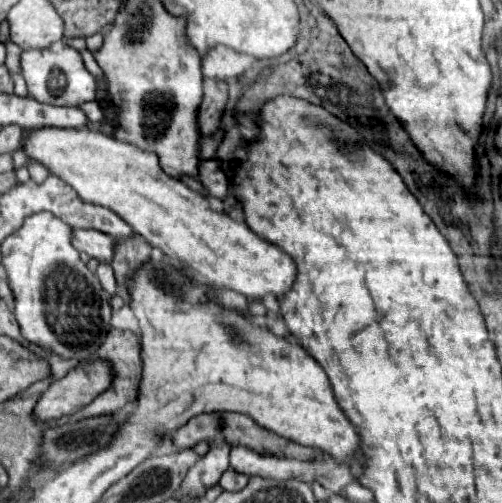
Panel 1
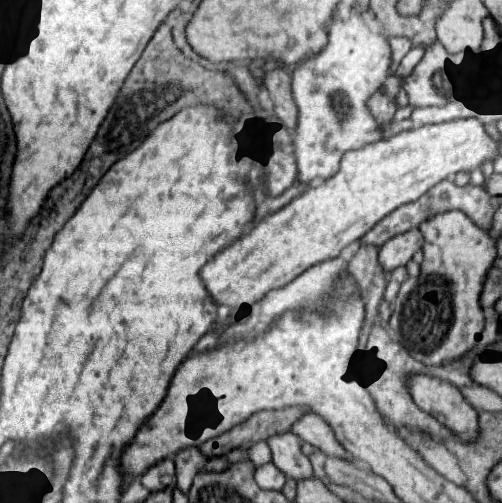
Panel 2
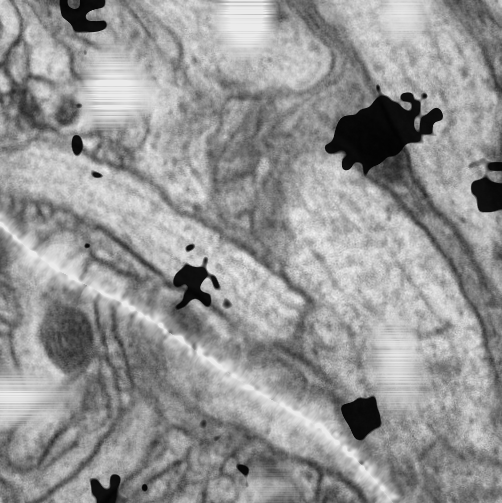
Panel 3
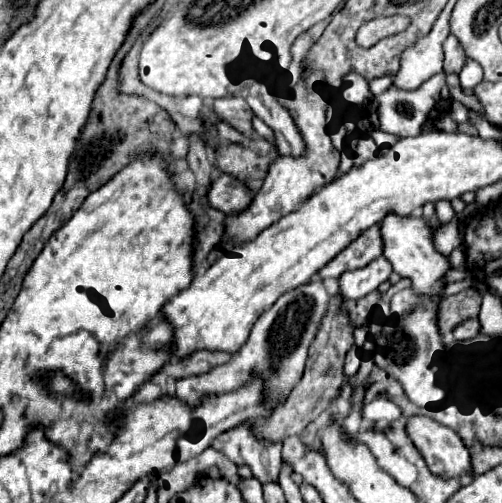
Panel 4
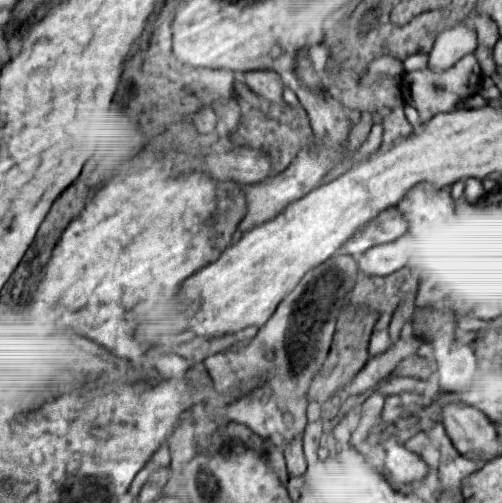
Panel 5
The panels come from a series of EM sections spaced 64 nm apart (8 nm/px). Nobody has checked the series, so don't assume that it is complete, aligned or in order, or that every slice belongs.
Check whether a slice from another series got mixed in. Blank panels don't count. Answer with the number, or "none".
none

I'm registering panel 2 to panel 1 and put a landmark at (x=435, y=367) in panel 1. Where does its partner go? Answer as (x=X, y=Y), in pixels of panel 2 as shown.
(x=66, y=367)

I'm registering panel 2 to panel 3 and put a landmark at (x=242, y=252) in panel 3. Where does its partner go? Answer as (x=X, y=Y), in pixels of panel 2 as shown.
(x=264, y=225)

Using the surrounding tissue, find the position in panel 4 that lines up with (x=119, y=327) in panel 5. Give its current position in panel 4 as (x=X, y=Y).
(x=92, y=357)

